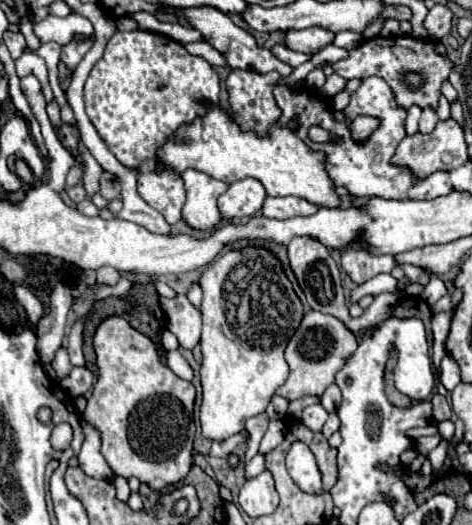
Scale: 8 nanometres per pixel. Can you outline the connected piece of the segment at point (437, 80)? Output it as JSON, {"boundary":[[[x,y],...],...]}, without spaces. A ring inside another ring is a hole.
{"boundary":[[[373,37],[349,51],[347,59],[333,63],[333,71],[345,79],[365,79],[371,75],[385,79],[397,97],[399,107],[403,109],[409,109],[413,103],[419,107],[437,107],[441,83],[447,79],[451,67],[453,63],[447,57],[433,51],[433,43],[423,43],[413,37]],[[403,71],[423,71],[423,87],[419,87],[419,91],[415,91],[415,87],[407,87],[407,83],[403,83]]]}

